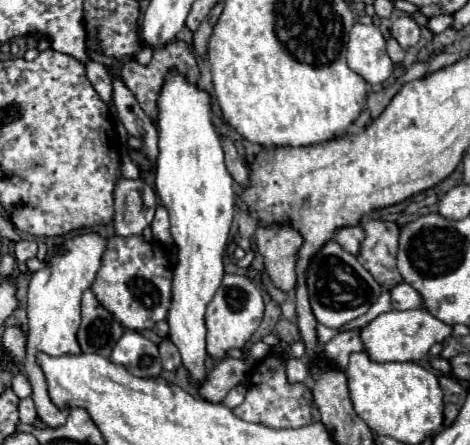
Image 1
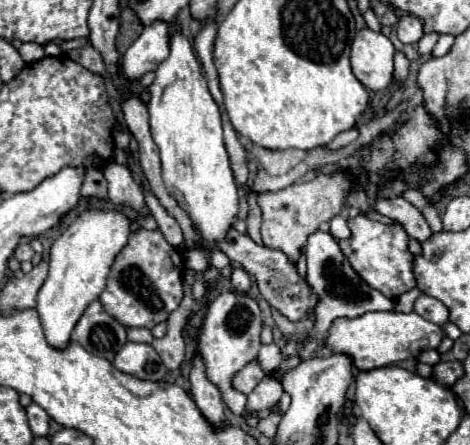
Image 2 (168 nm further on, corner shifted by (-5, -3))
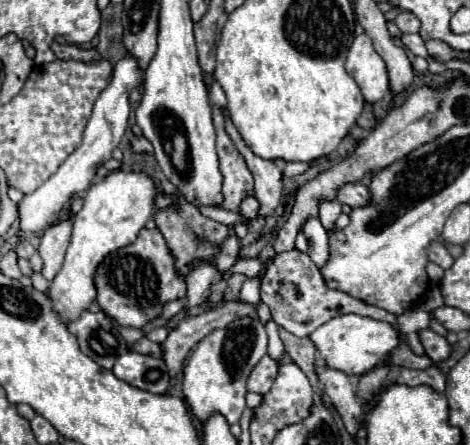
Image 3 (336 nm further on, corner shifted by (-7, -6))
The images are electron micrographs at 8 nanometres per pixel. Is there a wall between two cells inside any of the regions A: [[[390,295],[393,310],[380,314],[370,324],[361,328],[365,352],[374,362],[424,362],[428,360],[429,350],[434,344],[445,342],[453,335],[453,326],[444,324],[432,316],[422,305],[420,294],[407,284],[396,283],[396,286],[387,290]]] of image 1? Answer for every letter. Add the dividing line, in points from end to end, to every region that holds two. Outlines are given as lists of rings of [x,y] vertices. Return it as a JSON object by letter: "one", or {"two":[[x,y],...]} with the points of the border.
{"A":{"two":[[421,307],[407,309],[393,310]]}}

